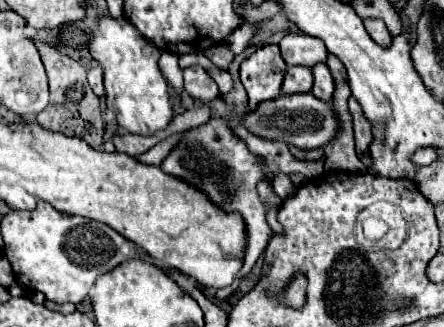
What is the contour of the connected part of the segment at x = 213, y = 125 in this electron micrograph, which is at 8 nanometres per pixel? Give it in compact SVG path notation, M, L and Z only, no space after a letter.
M210 119L208 123L188 129L184 133L182 143L162 161L160 169L164 173L170 173L174 177L180 177L194 187L202 189L216 205L220 205L226 211L238 211L244 217L246 231L248 231L248 243L246 243L246 261L242 267L240 277L248 275L258 261L260 253L264 251L266 243L272 237L272 229L266 223L264 205L256 193L256 183L266 177L264 171L256 165L256 159L246 149L246 145L232 135L230 127L224 119Z

